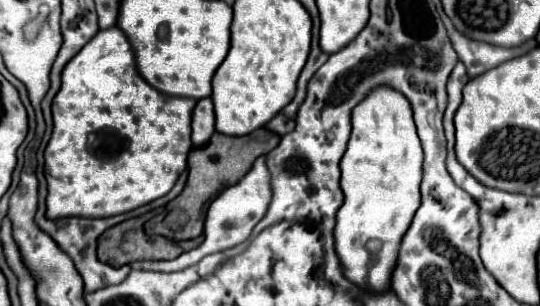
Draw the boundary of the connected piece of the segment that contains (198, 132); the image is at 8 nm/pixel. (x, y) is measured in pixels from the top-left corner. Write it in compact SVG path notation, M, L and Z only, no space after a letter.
M202 98L196 102L192 112L192 144L204 146L214 134L214 108L210 98Z

